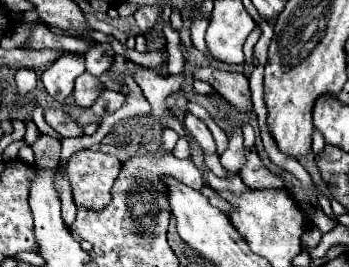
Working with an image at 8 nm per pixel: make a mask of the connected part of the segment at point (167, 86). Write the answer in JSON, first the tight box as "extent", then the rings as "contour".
{"extent":[134,68,186,136],"contour":[[[140,68],[136,71],[134,80],[136,84],[142,88],[142,94],[146,96],[146,100],[152,106],[152,116],[154,118],[162,118],[162,124],[176,130],[180,136],[186,136],[182,130],[182,124],[178,120],[174,120],[172,116],[168,116],[168,106],[166,106],[166,98],[172,92],[180,90],[180,84],[184,80],[184,74],[176,74],[176,76],[168,76],[162,78],[158,76],[154,70],[150,68]]]}

